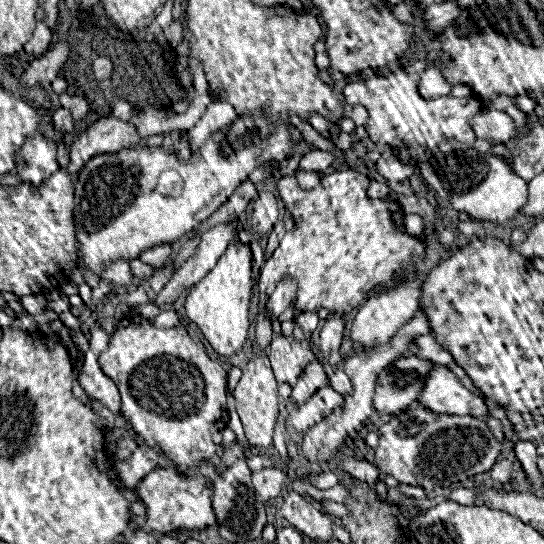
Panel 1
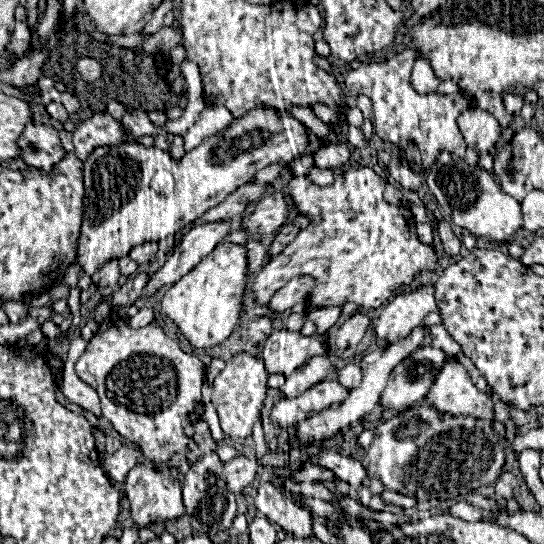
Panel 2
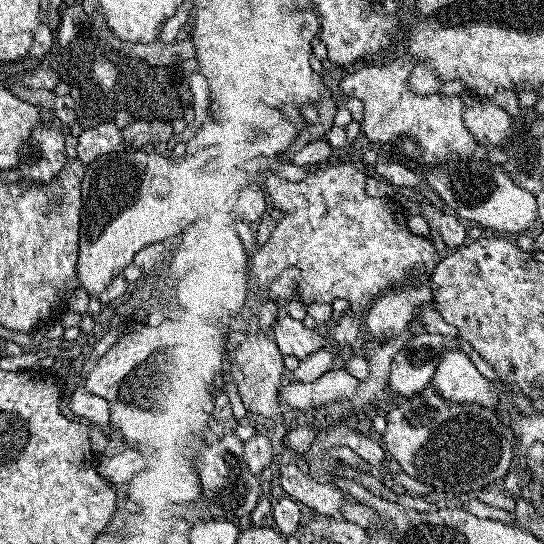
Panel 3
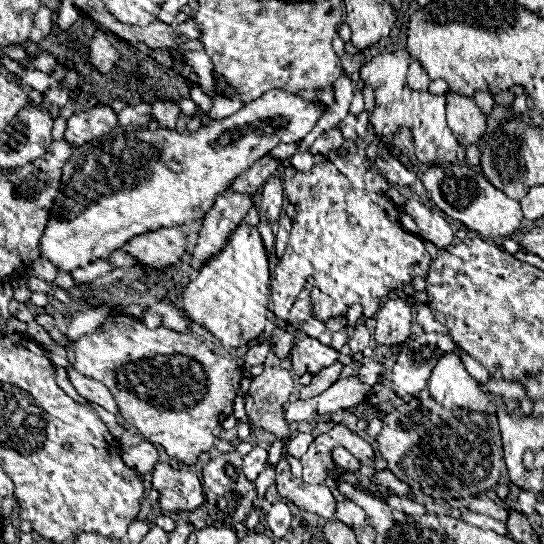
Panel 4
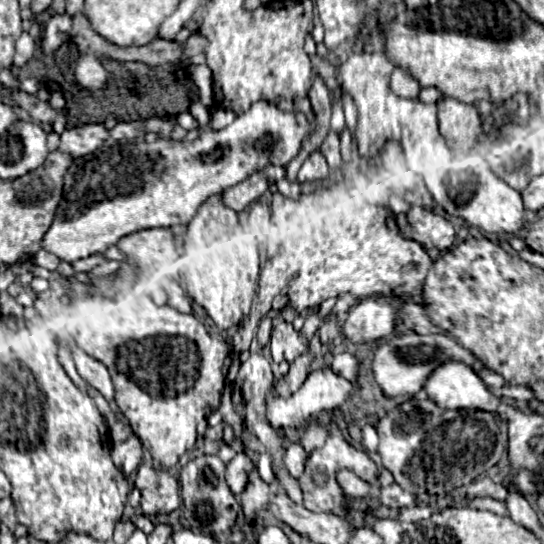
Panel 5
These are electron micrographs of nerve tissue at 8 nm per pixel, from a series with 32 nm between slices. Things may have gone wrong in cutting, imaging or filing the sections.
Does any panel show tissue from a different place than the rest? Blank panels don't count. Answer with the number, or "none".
none

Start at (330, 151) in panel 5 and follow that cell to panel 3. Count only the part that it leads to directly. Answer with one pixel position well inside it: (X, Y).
(337, 136)

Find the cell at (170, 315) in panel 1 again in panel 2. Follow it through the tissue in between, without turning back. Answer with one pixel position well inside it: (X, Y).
(145, 318)

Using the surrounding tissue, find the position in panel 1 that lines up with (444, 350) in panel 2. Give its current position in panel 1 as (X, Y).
(431, 359)

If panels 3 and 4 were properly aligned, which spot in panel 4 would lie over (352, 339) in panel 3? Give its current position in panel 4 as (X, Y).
(365, 343)

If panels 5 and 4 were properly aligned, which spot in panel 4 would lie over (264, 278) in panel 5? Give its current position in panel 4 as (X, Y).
(277, 286)

